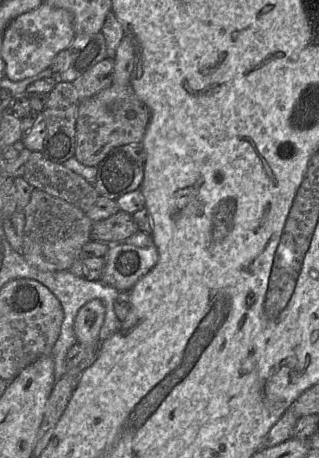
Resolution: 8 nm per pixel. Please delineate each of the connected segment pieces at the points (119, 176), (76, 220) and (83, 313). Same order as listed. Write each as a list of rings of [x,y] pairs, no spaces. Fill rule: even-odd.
[[[142,143],[115,147],[97,166],[96,191],[100,196],[118,199],[139,189],[145,162],[146,152]]]
[[[34,188],[24,208],[25,227],[22,256],[41,271],[68,270],[80,258],[83,246],[91,240],[93,222],[79,207]]]
[[[93,299],[83,305],[75,318],[74,332],[77,343],[97,346],[99,352],[99,333],[104,322],[105,306],[100,299]]]

